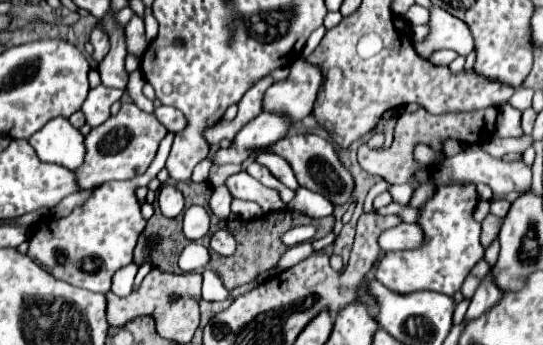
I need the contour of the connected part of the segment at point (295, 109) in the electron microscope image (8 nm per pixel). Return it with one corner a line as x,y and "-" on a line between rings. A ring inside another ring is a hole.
296,59
290,65
290,75
266,91
264,111
284,113
292,119
292,123
296,123
312,113
320,83
320,67
308,63
306,59

